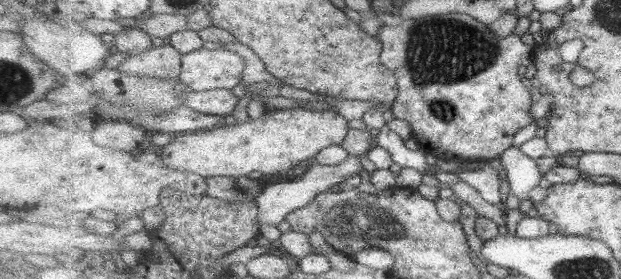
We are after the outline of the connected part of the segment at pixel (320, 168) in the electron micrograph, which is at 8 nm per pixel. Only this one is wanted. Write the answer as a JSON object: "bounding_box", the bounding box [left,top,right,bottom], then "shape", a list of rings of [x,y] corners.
{"bounding_box":[256,155,370,226],"shape":[[[351,155],[346,162],[338,166],[324,166],[323,164],[315,162],[299,179],[268,185],[259,193],[259,197],[256,199],[259,208],[259,221],[274,226],[280,224],[280,222],[284,222],[287,214],[294,212],[297,208],[302,208],[310,204],[318,195],[330,190],[333,184],[343,186],[343,181],[346,180],[350,174],[358,173],[361,167],[366,168],[370,166],[365,158]]]}

